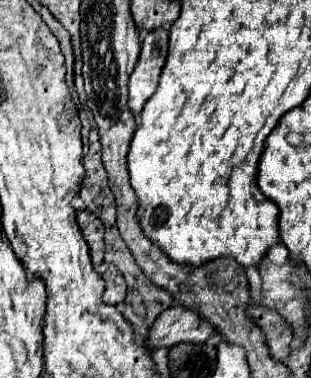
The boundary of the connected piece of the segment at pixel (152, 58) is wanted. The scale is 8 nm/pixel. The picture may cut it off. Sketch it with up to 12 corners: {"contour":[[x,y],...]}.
{"contour":[[168,30],[144,36],[128,80],[128,108],[136,118],[158,86]]}

